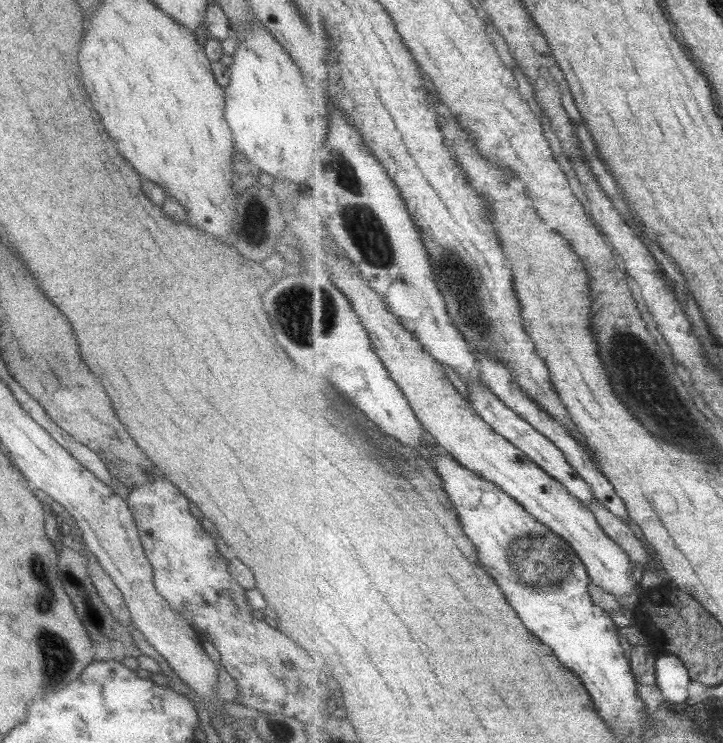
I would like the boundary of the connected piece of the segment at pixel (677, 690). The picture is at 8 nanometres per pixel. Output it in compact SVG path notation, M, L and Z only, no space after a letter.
M659 651L655 674L660 695L669 703L681 704L689 698L687 688L692 678L686 664L679 657Z

